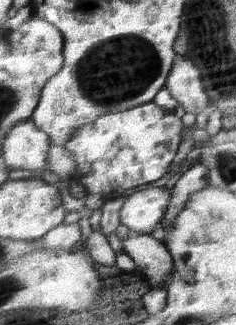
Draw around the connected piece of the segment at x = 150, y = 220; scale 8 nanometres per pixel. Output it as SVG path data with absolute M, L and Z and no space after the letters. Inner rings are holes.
M164 186L146 188L131 194L121 211L123 228L151 234L164 221L173 195L174 192L171 193Z

